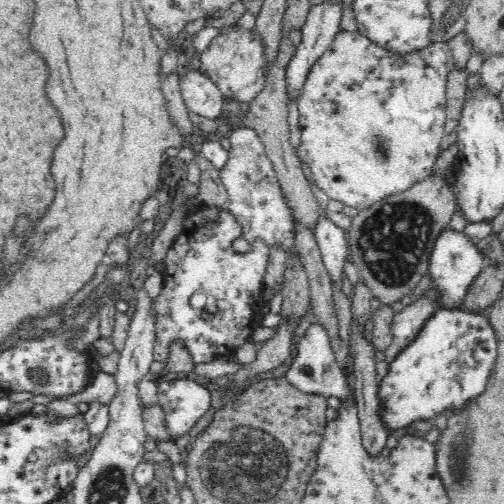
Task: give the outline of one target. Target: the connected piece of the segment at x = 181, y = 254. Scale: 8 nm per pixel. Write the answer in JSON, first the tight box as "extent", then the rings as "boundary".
{"extent":[154,206,270,368],"boundary":[[[202,206],[198,210],[188,212],[182,232],[174,240],[172,248],[166,254],[164,260],[164,286],[154,302],[156,310],[156,348],[154,358],[156,366],[160,368],[168,358],[168,344],[174,338],[182,338],[186,348],[190,350],[190,356],[194,356],[196,364],[212,362],[214,358],[220,358],[224,354],[234,354],[242,344],[250,342],[264,306],[264,276],[270,260],[270,246],[262,238],[256,238],[250,246],[252,250],[248,254],[238,254],[234,250],[234,240],[242,238],[244,230],[238,218],[226,208],[216,206]]]}

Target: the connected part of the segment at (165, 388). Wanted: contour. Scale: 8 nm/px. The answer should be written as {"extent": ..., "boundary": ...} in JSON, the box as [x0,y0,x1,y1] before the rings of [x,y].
{"extent":[158,380,212,442],"boundary":[[[162,380],[158,384],[158,400],[166,412],[166,426],[172,440],[184,442],[196,422],[210,410],[212,390],[192,380]]]}

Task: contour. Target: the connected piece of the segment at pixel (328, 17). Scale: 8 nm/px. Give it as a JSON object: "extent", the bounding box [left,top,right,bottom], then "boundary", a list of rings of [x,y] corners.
{"extent":[286,2,342,98],"boundary":[[[322,2],[310,8],[308,22],[302,28],[302,44],[296,48],[294,58],[288,64],[286,80],[288,80],[288,94],[298,98],[298,90],[306,78],[310,66],[326,52],[326,48],[334,42],[336,34],[340,32],[340,18],[342,18],[342,4]]]}

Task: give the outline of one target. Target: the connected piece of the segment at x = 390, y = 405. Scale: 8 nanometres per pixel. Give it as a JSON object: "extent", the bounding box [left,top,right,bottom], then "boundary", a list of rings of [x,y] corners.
{"extent":[380,306,498,430],"boundary":[[[464,306],[436,310],[414,342],[390,360],[390,372],[380,382],[380,414],[388,430],[404,430],[418,420],[434,420],[452,406],[462,408],[466,400],[484,392],[496,362],[498,340],[490,318],[482,312]]]}

